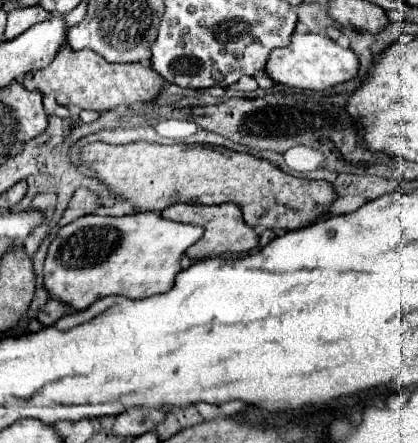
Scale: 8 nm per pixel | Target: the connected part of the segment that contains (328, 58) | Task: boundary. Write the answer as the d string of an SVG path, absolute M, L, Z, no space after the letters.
M293 34L289 46L277 48L271 52L265 72L273 82L279 82L285 86L293 86L301 90L325 90L355 78L357 68L359 68L359 62L355 52L349 48L337 46L325 34Z

